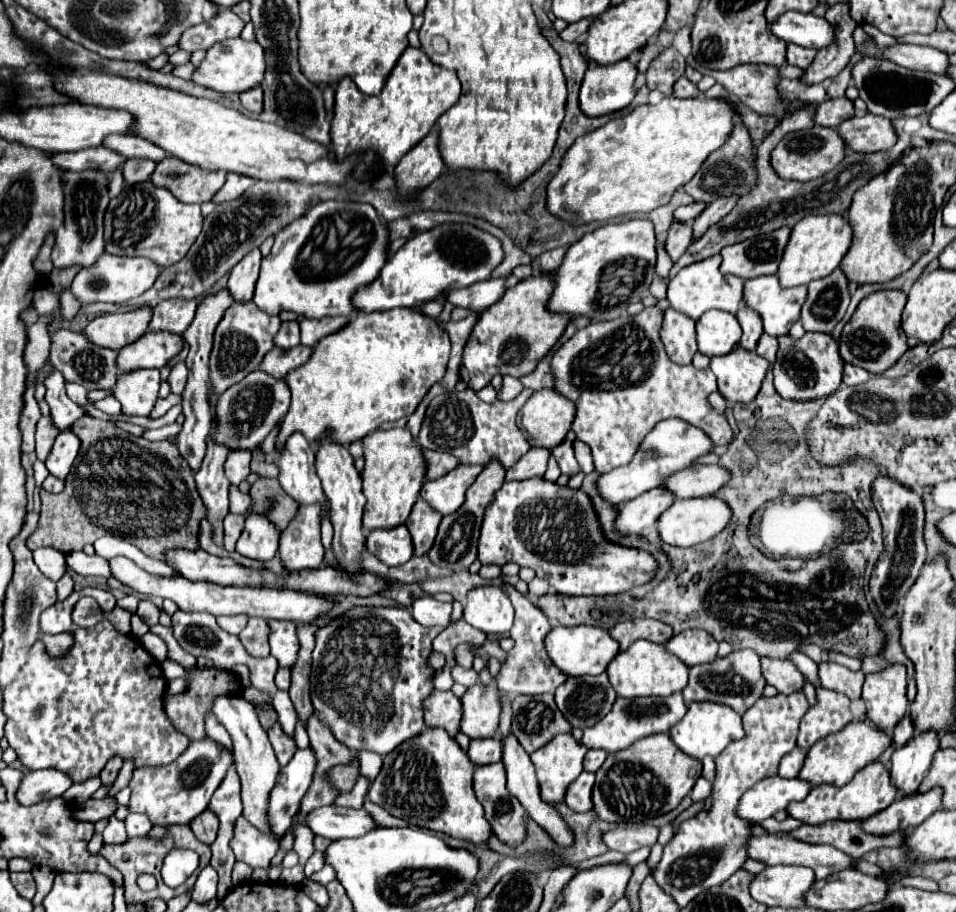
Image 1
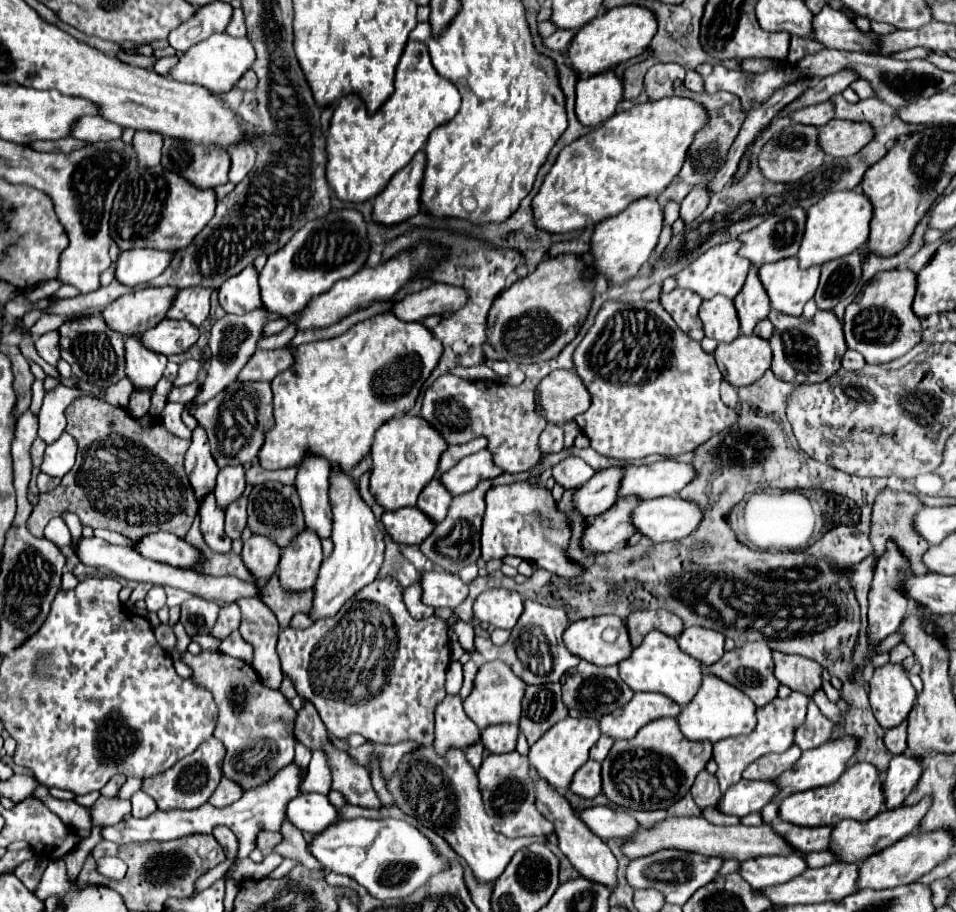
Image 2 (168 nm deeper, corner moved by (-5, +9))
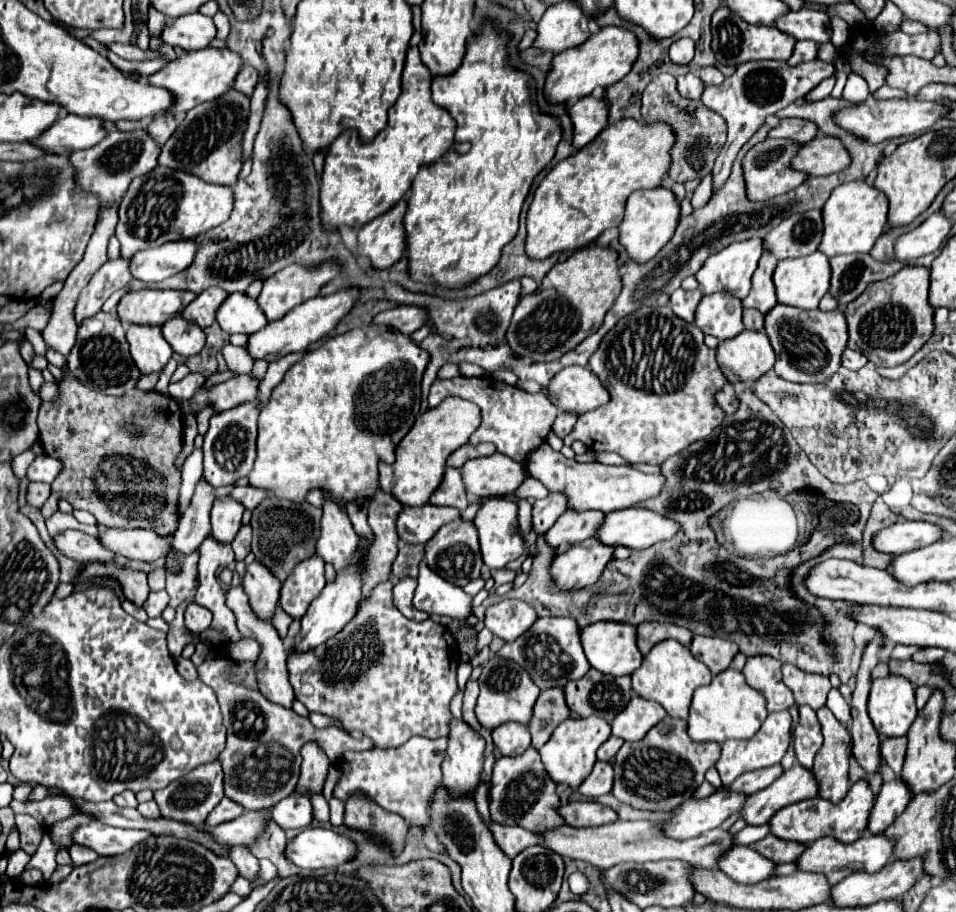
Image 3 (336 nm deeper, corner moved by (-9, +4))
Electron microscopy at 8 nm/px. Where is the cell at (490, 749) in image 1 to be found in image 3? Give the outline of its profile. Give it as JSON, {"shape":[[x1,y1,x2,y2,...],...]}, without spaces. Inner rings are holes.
{"shape":[[504,723,492,731,494,747,500,755,520,755,530,747,530,733,526,725]]}

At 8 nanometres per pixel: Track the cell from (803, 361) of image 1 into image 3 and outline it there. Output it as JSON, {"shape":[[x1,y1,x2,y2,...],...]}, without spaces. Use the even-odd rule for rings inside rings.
{"shape":[[776,305,766,313,766,335,776,351,774,371,778,377,796,383,820,383,832,377,840,369,840,355,846,349,848,329,840,309,836,311,802,311,788,305]]}

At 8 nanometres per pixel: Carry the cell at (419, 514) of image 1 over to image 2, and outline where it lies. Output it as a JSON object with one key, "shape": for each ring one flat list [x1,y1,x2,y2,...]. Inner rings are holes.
{"shape":[[436,476,420,492,420,496,418,496,418,508,422,512,426,512,434,522,440,522,448,514,452,498,454,496,448,492,448,488,444,484,440,484,440,478]]}

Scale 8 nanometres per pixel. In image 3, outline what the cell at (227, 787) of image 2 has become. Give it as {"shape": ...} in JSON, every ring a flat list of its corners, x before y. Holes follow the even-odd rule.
{"shape":[[224,797,224,799,214,807,205,822,210,826,218,825,239,817,243,811,244,808,242,805,236,805,236,803,230,801,228,797]]}

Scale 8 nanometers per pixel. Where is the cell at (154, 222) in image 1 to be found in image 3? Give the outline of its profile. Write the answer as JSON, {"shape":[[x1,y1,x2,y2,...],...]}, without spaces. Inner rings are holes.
{"shape":[[158,165,156,169,152,169,152,173,136,177,130,183,124,199,120,201,116,237,122,245,122,257,130,259,142,249,204,235,208,229,218,227,230,217,232,199,234,197,230,187,210,185,184,171,174,171]]}

